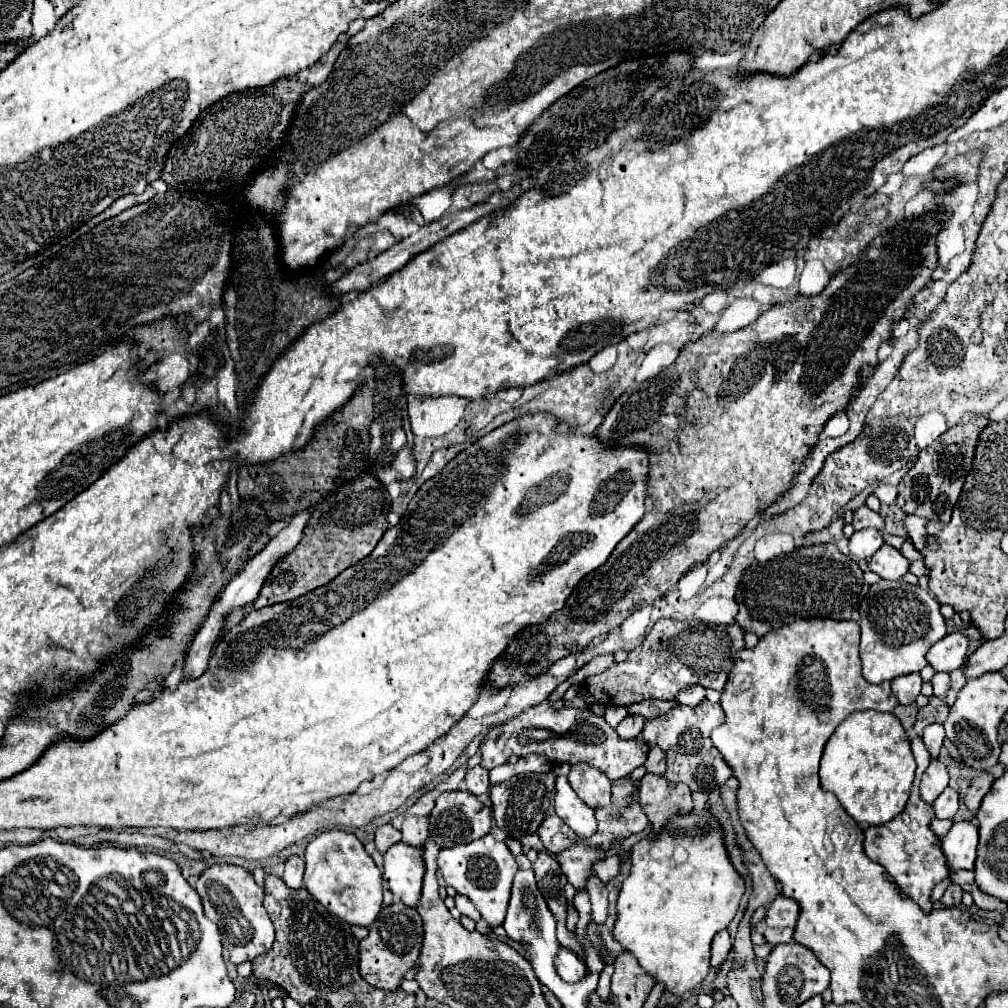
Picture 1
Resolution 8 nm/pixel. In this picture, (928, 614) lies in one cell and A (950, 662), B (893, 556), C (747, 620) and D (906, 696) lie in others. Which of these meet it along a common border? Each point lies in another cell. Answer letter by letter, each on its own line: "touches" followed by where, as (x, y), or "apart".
A: touches (931, 646)
B: touches (891, 580)
C: touches (859, 604)
D: touches (904, 675)

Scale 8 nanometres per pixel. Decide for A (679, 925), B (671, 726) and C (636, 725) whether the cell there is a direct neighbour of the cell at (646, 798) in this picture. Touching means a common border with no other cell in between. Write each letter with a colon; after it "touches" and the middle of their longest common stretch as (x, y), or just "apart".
A: touches (669, 820)
B: touches (677, 782)
C: apart

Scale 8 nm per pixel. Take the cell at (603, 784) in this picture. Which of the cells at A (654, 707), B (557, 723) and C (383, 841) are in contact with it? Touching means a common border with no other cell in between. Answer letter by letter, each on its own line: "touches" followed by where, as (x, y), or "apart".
A: apart
B: touches (594, 767)
C: apart

